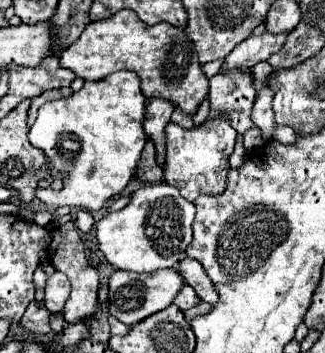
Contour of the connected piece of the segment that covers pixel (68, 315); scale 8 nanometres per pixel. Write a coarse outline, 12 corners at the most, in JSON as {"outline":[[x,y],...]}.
{"outline":[[74,221],[52,229],[50,261],[72,283],[66,323],[98,309],[98,271]]}

